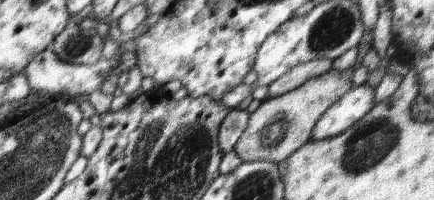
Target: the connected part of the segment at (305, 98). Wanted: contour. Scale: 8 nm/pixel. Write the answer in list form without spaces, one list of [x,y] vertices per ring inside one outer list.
[[[352,67],[341,70],[332,68],[282,96],[262,100],[258,108],[249,114],[246,129],[234,146],[236,154],[244,161],[260,162],[262,159],[272,159],[278,163],[296,154],[308,142],[314,142],[314,126],[317,126],[322,114],[330,106],[353,88],[353,74]]]

